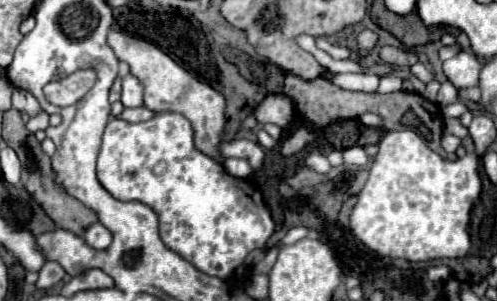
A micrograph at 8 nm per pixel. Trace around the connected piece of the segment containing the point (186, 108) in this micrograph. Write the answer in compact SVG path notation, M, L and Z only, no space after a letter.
M114 29L107 37L109 47L115 51L117 59L129 65L131 75L135 75L145 87L145 107L153 113L175 111L185 115L195 131L195 147L205 155L213 157L217 163L225 163L219 153L219 145L223 141L223 127L225 127L225 99L213 87L199 83L191 77L181 65L177 65L167 53L155 47L151 41L139 39L122 29Z

